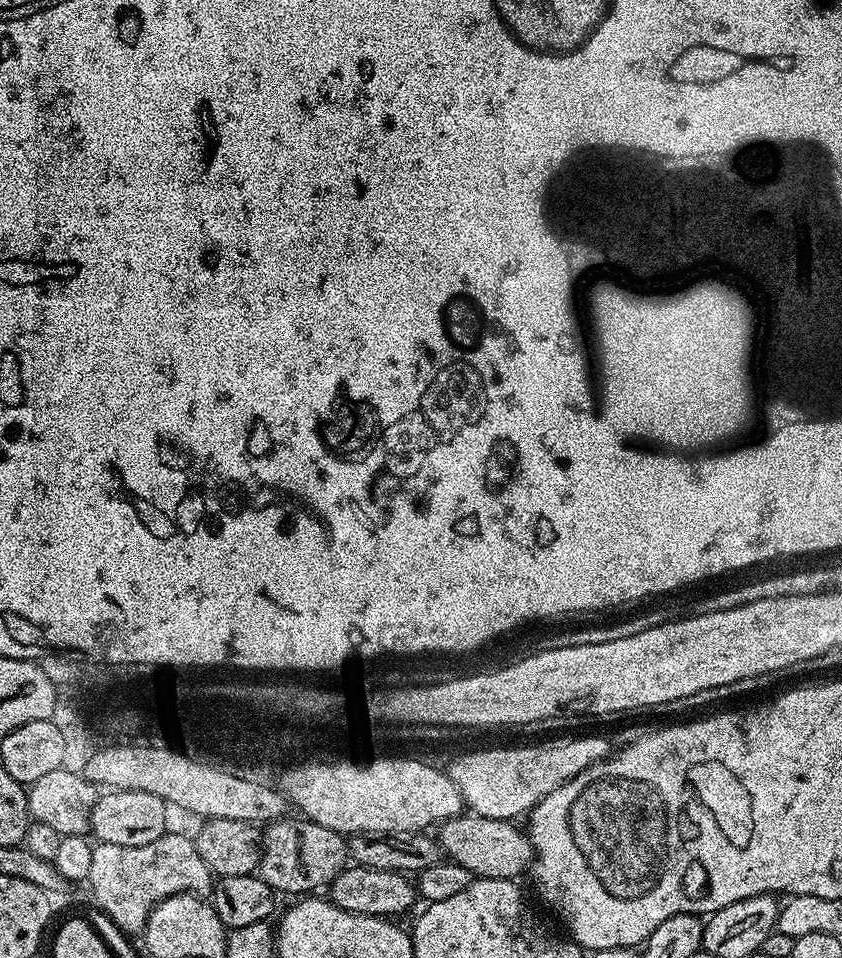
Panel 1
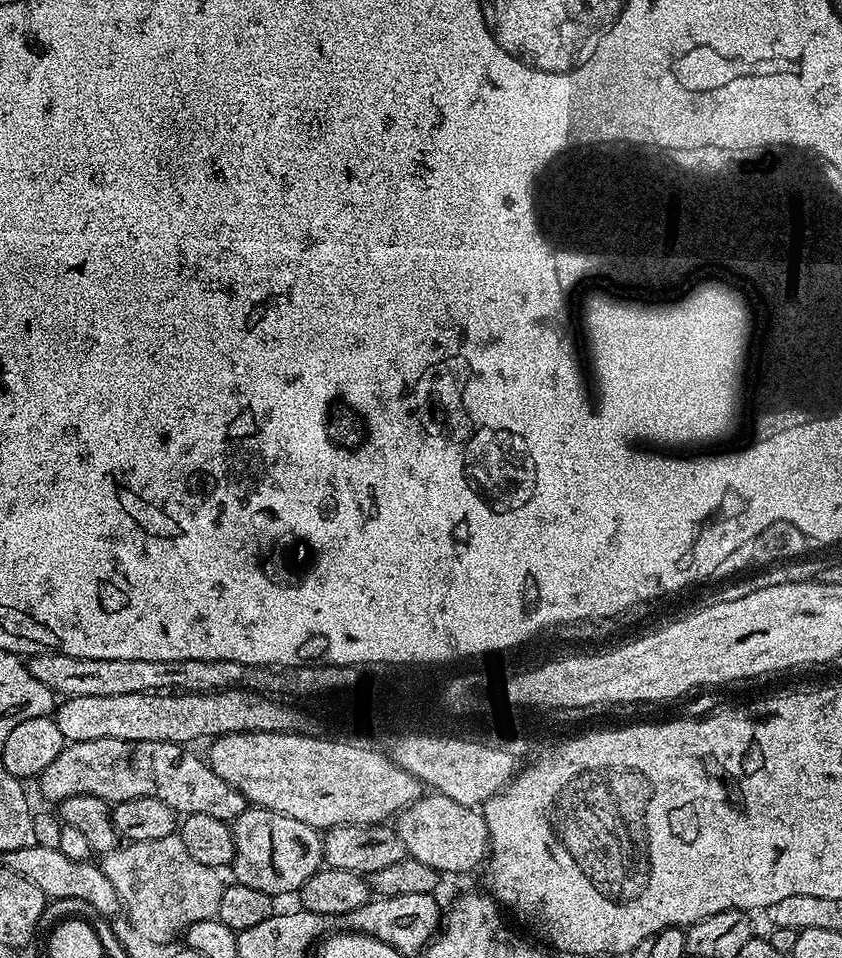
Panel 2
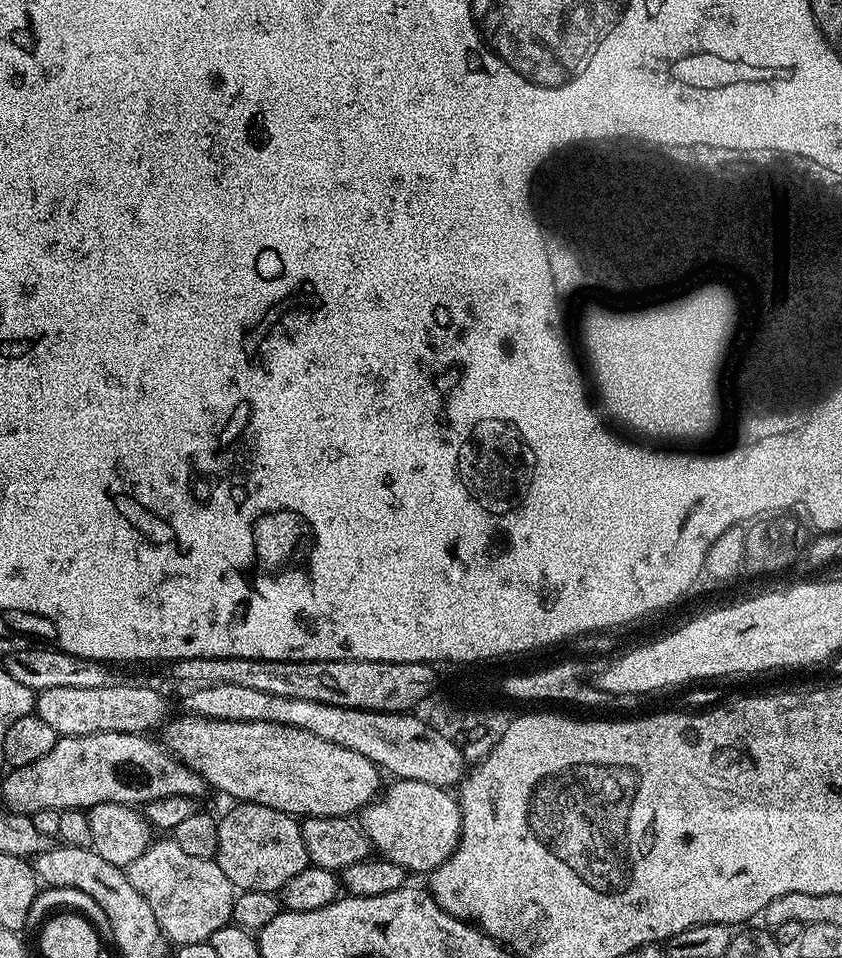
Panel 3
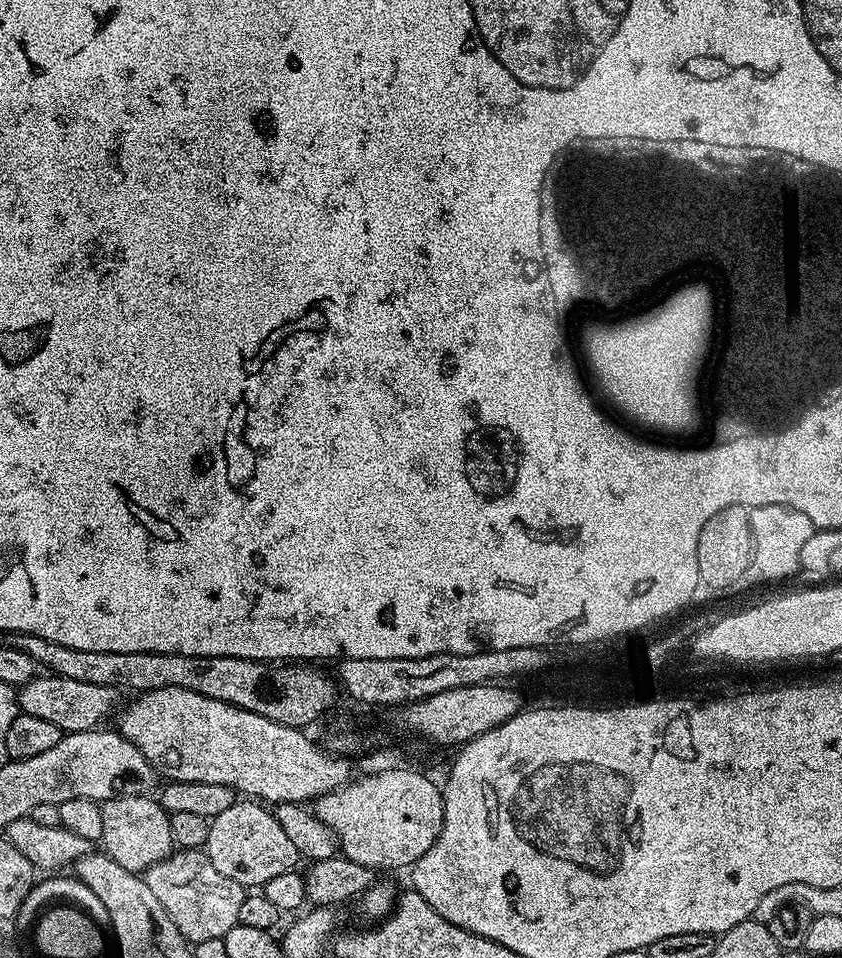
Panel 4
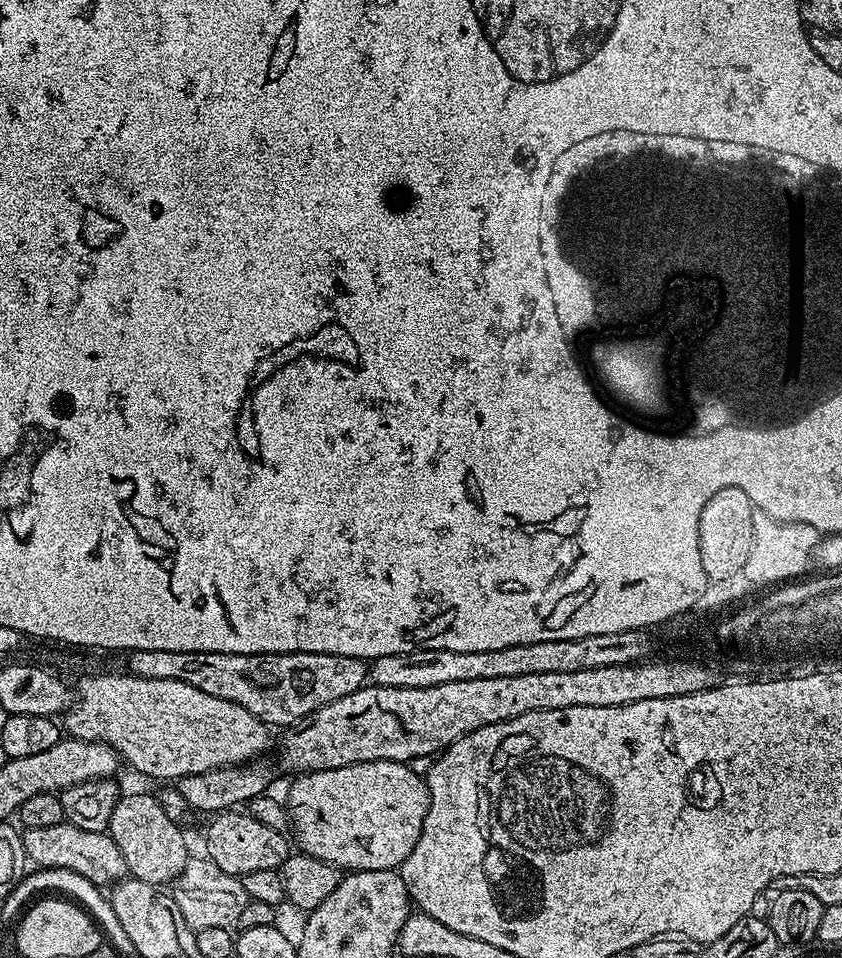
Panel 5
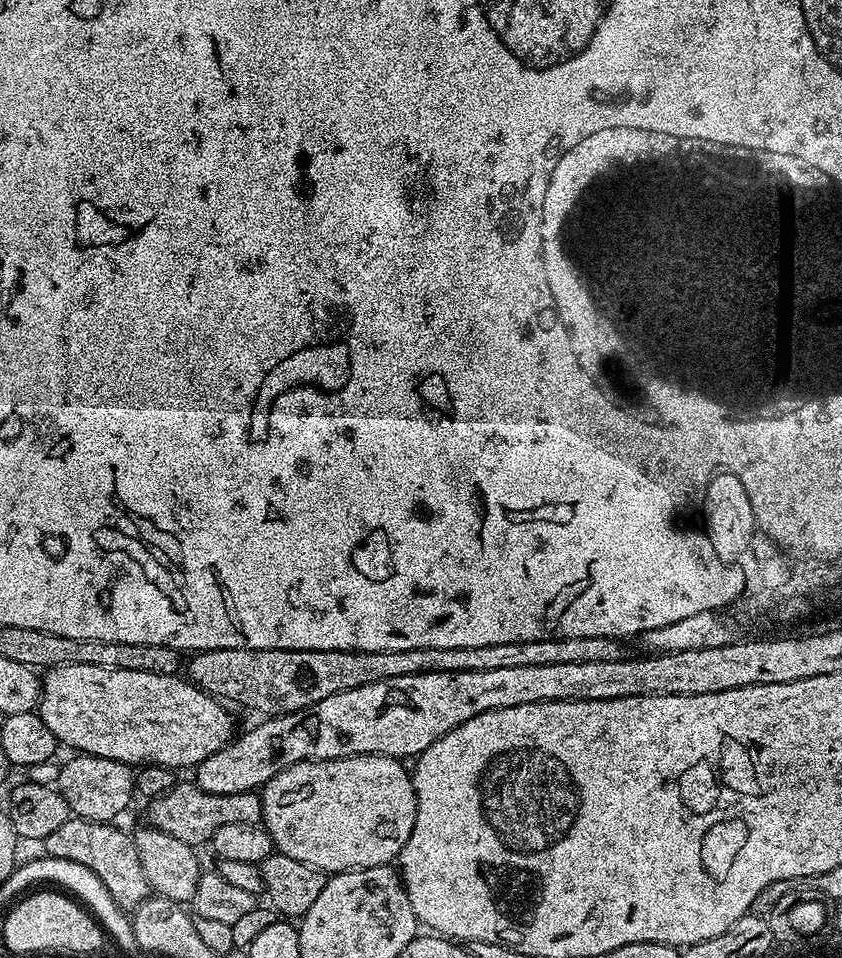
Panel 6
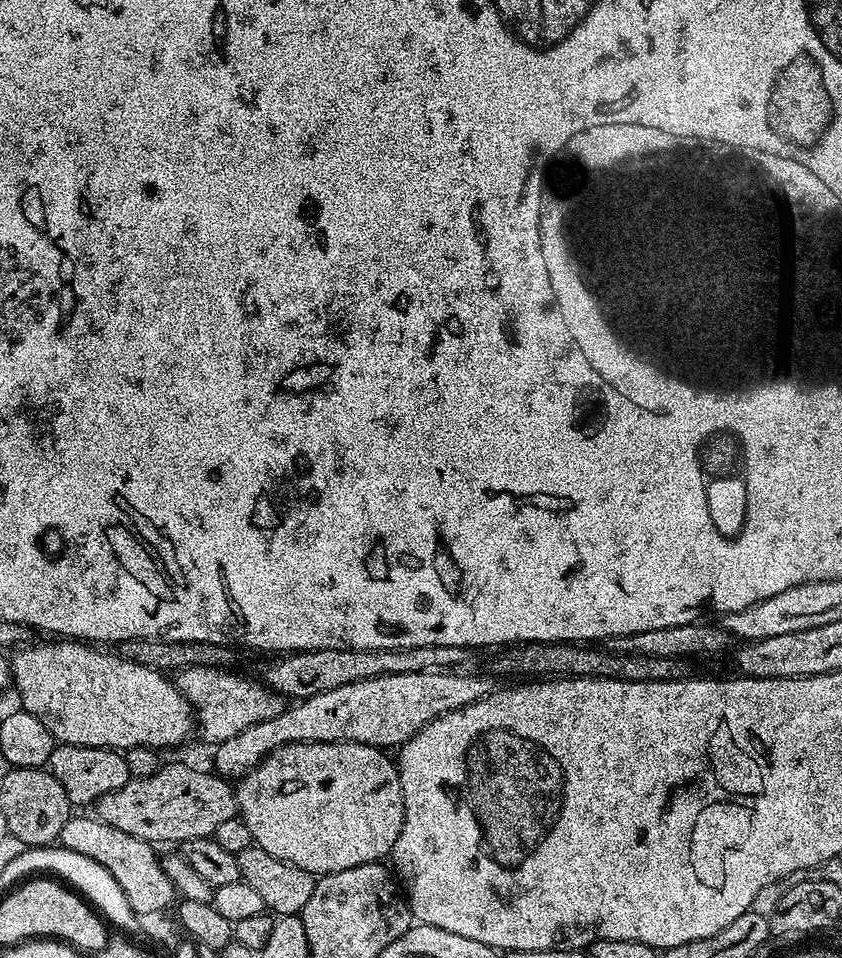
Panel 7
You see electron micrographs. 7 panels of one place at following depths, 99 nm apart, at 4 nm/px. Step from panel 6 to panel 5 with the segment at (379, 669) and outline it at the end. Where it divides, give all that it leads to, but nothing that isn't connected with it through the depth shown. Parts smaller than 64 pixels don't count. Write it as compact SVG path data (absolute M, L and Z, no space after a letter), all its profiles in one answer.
M138 650L128 652L127 675L138 678L166 678L170 682L186 682L202 694L226 698L250 710L269 726L300 723L314 710L369 683L368 664L342 654L317 652L267 652L266 654L234 654L233 652L183 652L182 650Z

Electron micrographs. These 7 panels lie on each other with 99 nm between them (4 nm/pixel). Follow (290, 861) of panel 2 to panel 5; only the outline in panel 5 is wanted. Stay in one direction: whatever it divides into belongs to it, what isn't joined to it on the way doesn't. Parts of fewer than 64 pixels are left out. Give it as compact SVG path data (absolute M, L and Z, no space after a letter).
M229 810L213 815L208 824L208 833L204 836L204 848L207 859L218 866L218 870L226 870L226 874L241 878L254 874L258 870L280 870L290 855L290 840L284 832L266 826L266 822L258 822L246 810Z

